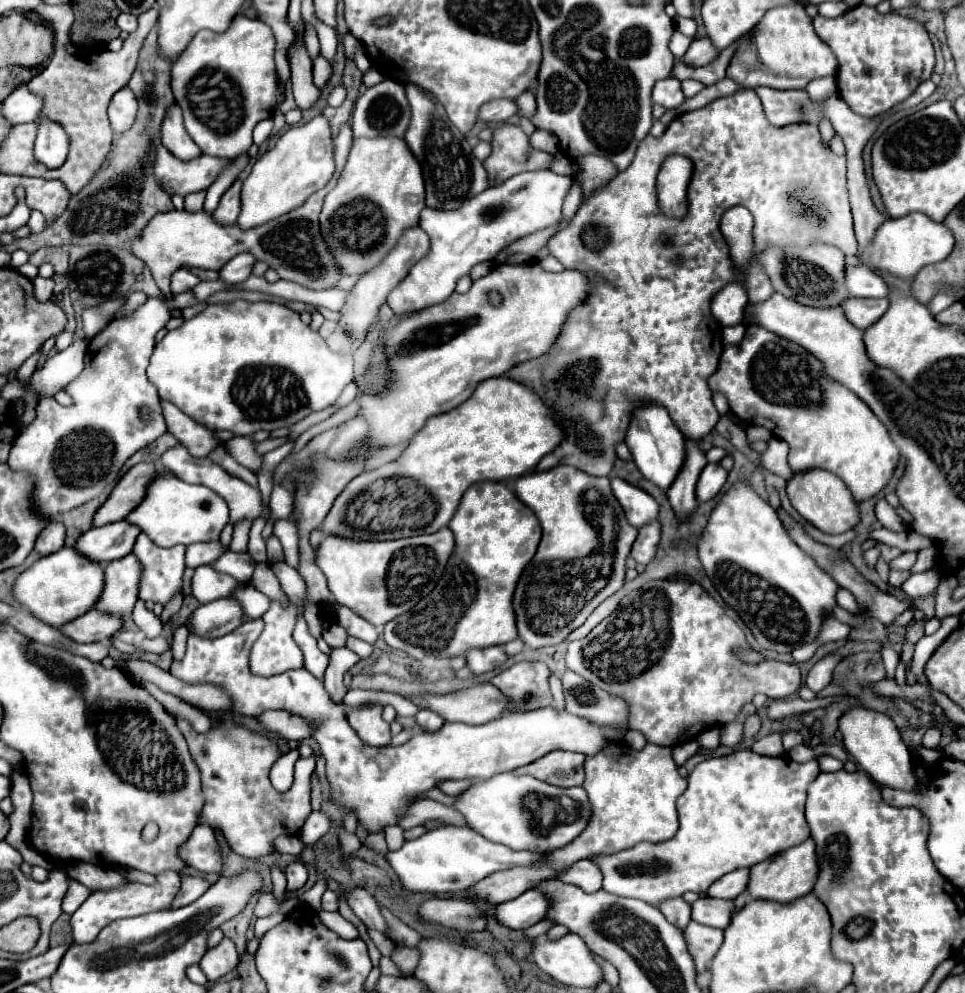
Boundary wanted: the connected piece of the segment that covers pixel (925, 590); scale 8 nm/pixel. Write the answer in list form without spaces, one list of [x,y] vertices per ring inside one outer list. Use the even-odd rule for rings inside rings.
[[[928,569],[924,573],[910,575],[908,581],[902,585],[902,591],[910,599],[922,599],[922,597],[928,597],[928,595],[934,595],[938,583],[940,583],[940,577],[932,569]]]

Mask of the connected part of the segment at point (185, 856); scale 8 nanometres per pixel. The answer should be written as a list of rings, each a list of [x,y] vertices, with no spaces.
[[[200,823],[194,827],[188,841],[180,845],[178,855],[184,861],[184,865],[202,873],[220,873],[222,869],[220,849],[218,849],[214,831],[206,823]]]

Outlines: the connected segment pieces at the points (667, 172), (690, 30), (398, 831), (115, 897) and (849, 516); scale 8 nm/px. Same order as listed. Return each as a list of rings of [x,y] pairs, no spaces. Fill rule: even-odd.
[[[668,157],[658,173],[658,197],[666,215],[686,215],[686,187],[690,183],[692,163],[688,157]]]
[[[674,17],[674,23],[676,23],[676,29],[678,29],[678,31],[682,31],[682,33],[688,35],[688,37],[694,37],[694,33],[696,33],[696,21],[694,21],[694,19]]]
[[[397,825],[387,826],[384,829],[384,835],[387,847],[390,851],[396,851],[400,849],[404,843],[404,829]]]
[[[162,871],[156,875],[156,883],[142,885],[142,883],[124,883],[124,887],[112,887],[112,891],[94,891],[90,897],[76,909],[72,915],[72,935],[76,943],[92,943],[102,927],[116,919],[136,917],[152,911],[164,911],[172,905],[174,895],[180,889],[180,875],[176,871]]]
[[[814,469],[814,471],[806,471],[806,473],[796,473],[788,481],[786,491],[788,491],[792,507],[808,523],[812,523],[816,529],[820,529],[822,533],[838,535],[838,533],[854,529],[860,523],[858,503],[852,499],[852,493],[848,491],[848,487],[844,487],[844,481],[840,477],[836,477],[834,473],[828,473],[828,471],[822,471],[822,469]]]

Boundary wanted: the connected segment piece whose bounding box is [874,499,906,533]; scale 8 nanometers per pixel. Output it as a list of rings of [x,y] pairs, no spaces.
[[[878,499],[878,503],[876,503],[876,507],[874,507],[874,511],[876,511],[876,517],[878,517],[878,521],[886,527],[886,529],[890,529],[890,531],[904,531],[906,529],[906,523],[896,515],[896,511],[894,511],[894,507],[890,507],[888,503],[886,503],[886,499]]]

